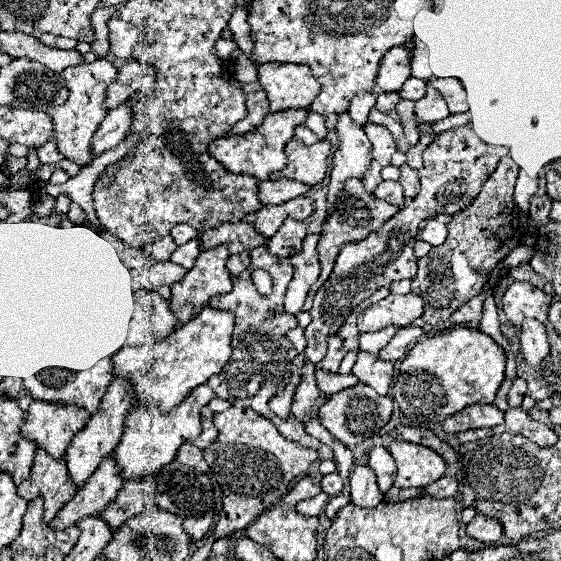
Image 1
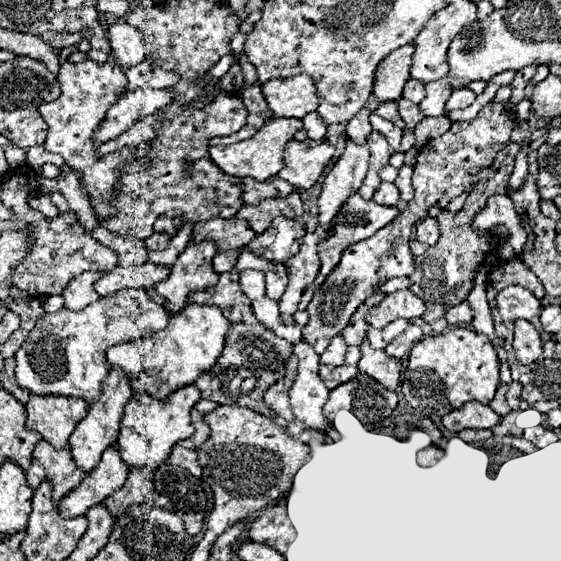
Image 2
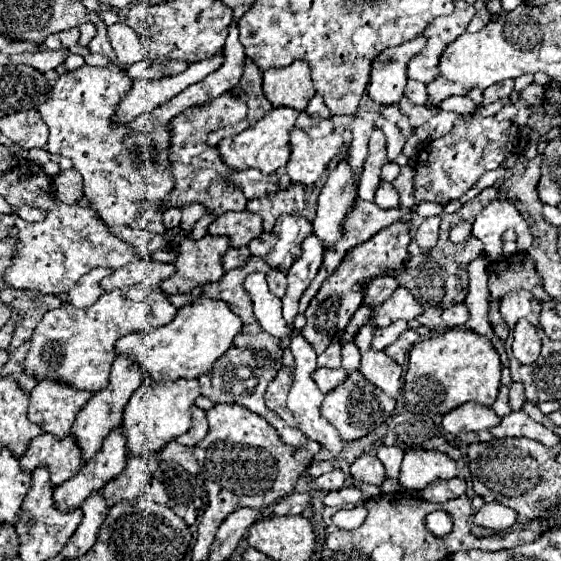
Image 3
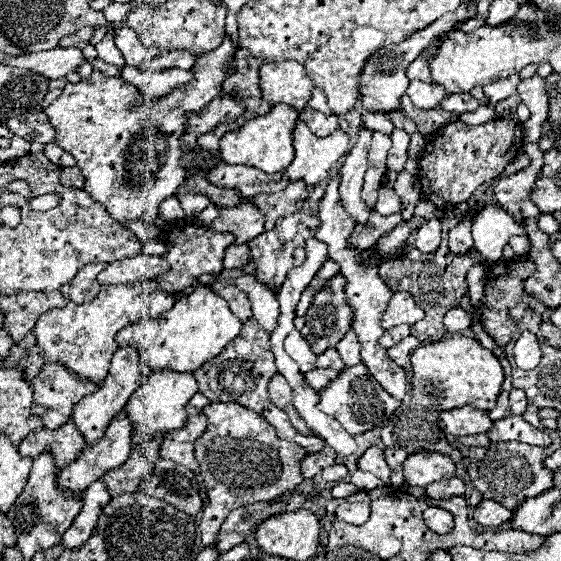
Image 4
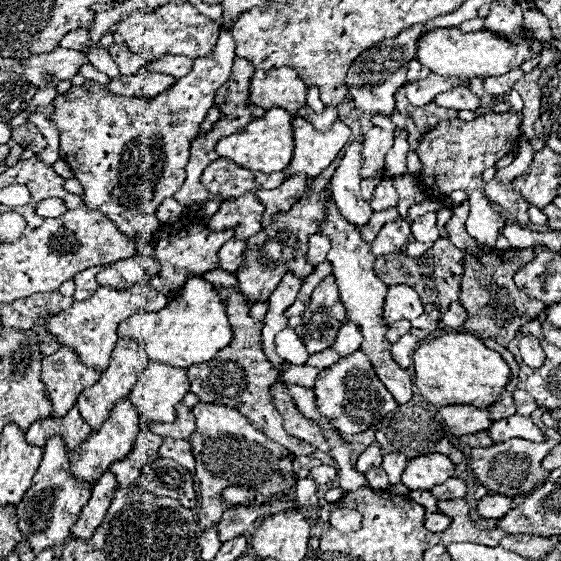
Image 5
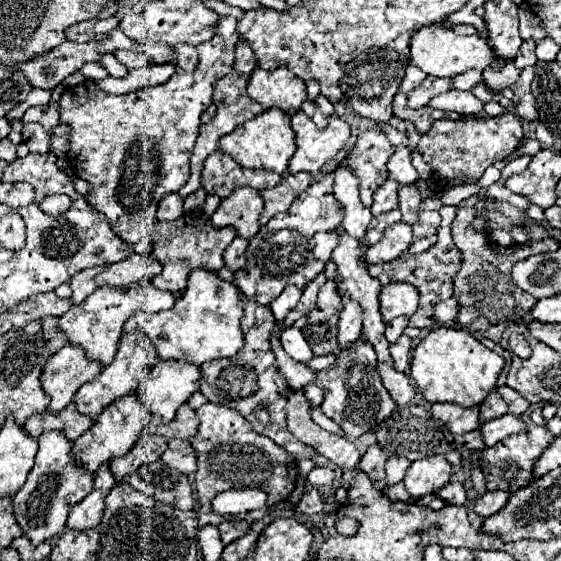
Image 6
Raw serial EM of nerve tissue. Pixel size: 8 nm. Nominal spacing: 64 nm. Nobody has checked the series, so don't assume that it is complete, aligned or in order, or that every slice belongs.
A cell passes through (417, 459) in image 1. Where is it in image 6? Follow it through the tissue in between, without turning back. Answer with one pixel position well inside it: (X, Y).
(424, 476)

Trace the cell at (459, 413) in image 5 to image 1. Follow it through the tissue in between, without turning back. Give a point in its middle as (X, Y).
(473, 417)

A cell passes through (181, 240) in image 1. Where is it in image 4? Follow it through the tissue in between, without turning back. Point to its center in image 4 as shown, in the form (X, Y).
(171, 212)

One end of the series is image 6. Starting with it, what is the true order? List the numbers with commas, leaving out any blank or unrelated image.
6, 5, 4, 3, 2, 1

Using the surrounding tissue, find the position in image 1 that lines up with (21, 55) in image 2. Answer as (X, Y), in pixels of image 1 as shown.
(22, 59)

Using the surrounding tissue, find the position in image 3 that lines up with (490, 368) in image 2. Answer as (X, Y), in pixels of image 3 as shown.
(492, 367)

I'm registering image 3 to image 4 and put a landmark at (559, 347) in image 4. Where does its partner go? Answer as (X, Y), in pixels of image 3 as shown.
(556, 340)

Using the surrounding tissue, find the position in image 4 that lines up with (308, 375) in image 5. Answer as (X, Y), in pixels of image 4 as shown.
(314, 376)

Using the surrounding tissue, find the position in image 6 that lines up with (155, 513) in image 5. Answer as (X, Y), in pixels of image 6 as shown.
(152, 518)

